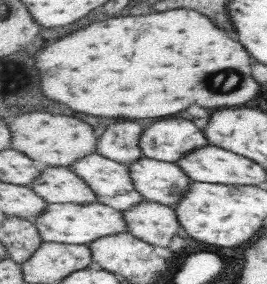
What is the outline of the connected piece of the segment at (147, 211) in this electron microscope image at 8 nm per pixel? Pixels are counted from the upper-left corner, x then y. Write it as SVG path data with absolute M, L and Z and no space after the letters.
M144 201L123 212L129 233L151 243L157 249L166 248L182 232L174 207L159 202Z

